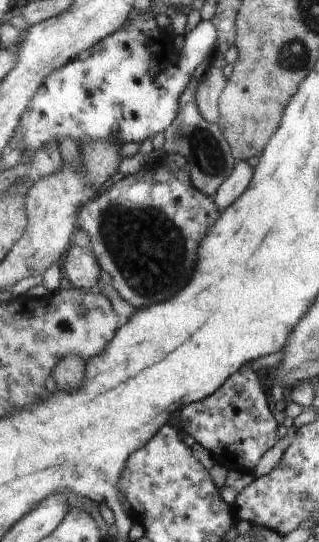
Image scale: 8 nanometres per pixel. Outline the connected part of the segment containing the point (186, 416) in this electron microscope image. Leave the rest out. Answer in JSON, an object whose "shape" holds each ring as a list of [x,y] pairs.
{"shape":[[[251,363],[247,364],[213,396],[191,402],[183,408],[182,423],[185,430],[211,452],[218,464],[229,471],[253,474],[261,458],[279,442],[281,424],[269,406],[269,398],[263,390],[258,371],[252,368]]]}

